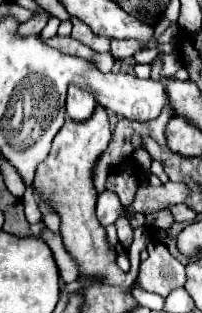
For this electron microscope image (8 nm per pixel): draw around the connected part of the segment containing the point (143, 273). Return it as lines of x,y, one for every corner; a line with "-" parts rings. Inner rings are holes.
151,242
147,250
149,250
149,258
141,262
139,276
131,288
139,286
147,292
167,296
173,288
185,284
185,266
171,256
165,244

